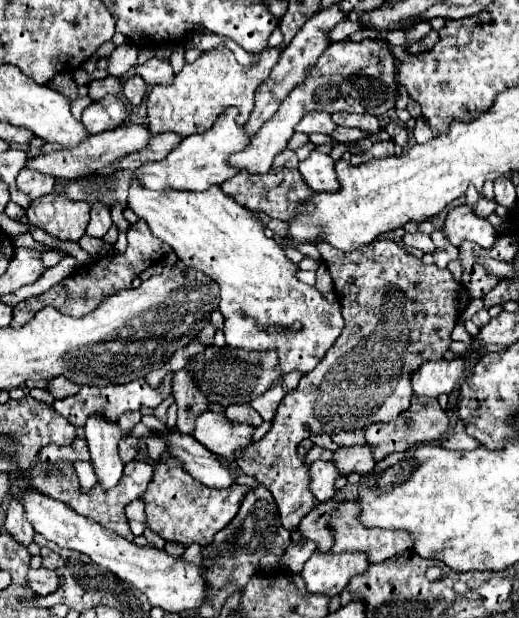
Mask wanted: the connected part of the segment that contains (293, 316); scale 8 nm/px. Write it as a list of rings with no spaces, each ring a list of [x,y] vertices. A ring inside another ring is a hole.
[[[132,180],[130,184],[130,196],[128,196],[128,208],[142,220],[146,220],[150,232],[164,240],[176,256],[190,268],[196,268],[210,276],[220,286],[220,304],[218,310],[224,316],[224,336],[226,346],[246,352],[270,352],[274,350],[278,354],[276,370],[282,370],[282,376],[274,382],[274,386],[282,386],[284,376],[288,372],[302,372],[308,374],[316,368],[316,364],[324,358],[324,354],[330,350],[330,346],[336,342],[336,338],[344,330],[344,318],[340,314],[338,302],[328,302],[314,286],[308,286],[298,280],[296,272],[300,270],[298,264],[288,260],[284,248],[274,242],[272,238],[264,236],[262,224],[254,218],[254,214],[240,206],[238,202],[230,200],[220,186],[210,186],[204,192],[188,192],[188,190],[172,190],[172,192],[154,192],[148,188],[142,188],[138,180]],[[294,322],[302,322],[302,328],[292,332],[288,330]],[[264,326],[282,326],[284,330],[268,332]]]

